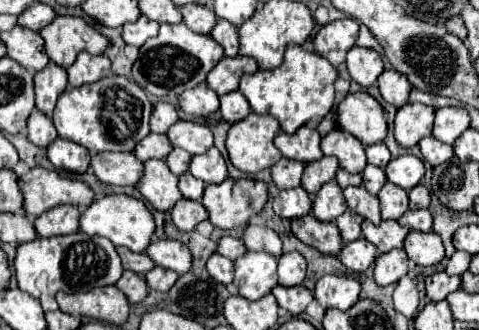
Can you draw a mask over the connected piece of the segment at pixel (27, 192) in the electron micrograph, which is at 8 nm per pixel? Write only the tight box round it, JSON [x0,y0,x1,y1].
[18,168,94,216]

